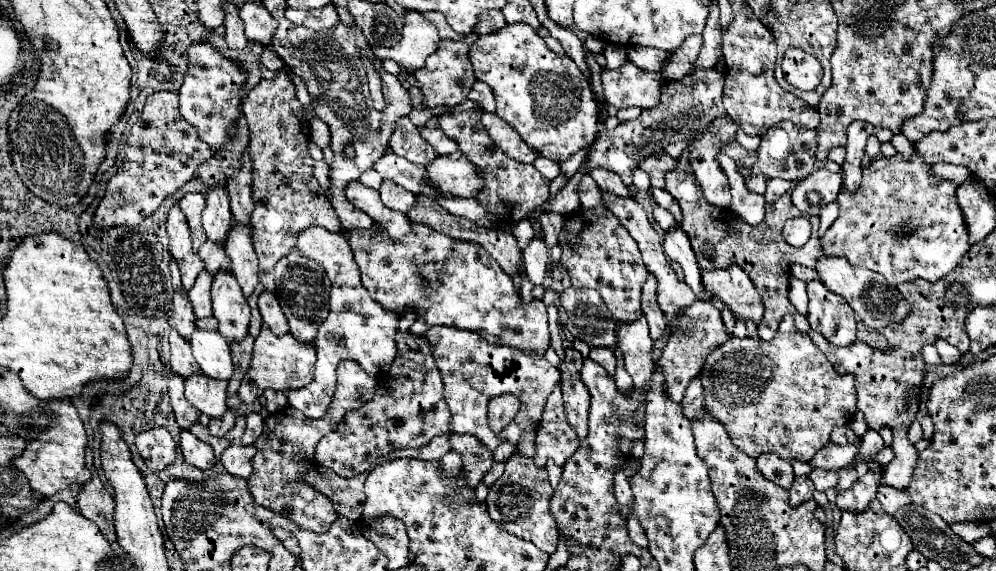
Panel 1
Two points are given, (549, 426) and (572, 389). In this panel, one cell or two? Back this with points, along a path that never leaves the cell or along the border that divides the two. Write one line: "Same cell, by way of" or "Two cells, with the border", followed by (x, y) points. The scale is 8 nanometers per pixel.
Two cells, with the border (559, 385), (561, 386), (561, 391), (563, 394), (565, 415), (567, 416), (568, 424), (572, 426), (574, 432), (576, 432), (578, 438), (581, 441)

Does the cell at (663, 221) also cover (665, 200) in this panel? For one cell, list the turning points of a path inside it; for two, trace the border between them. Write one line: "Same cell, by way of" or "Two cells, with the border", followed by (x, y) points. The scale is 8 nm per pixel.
Two cells, with the border (655, 201), (662, 208), (668, 210), (668, 212), (670, 212), (670, 214), (672, 214), (672, 216), (677, 220), (677, 223), (679, 223)

